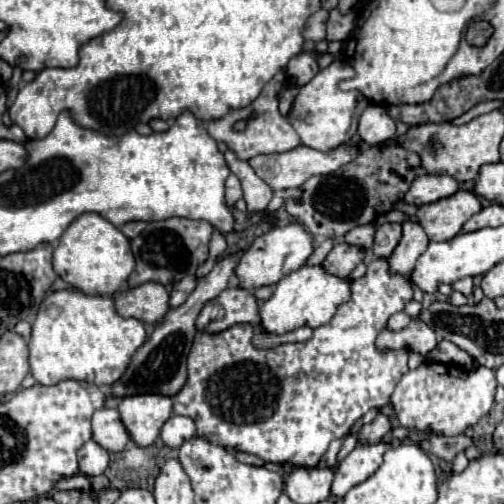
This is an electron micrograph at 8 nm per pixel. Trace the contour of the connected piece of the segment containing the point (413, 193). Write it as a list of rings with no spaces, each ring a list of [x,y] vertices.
[[[417,176],[417,180],[413,180],[409,192],[405,192],[405,204],[415,204],[415,206],[423,206],[423,204],[431,204],[437,202],[439,198],[451,196],[459,190],[457,180],[453,180],[451,176]]]

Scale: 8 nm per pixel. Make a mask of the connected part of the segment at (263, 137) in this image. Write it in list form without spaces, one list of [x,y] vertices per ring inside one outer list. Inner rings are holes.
[[[279,72],[269,84],[265,84],[263,92],[259,94],[253,104],[247,108],[239,108],[223,116],[221,120],[211,120],[207,124],[209,136],[217,142],[225,142],[241,160],[249,160],[257,154],[273,154],[273,152],[287,152],[299,146],[299,136],[293,130],[293,126],[279,114],[277,110],[277,88],[281,88],[285,82],[285,74]]]

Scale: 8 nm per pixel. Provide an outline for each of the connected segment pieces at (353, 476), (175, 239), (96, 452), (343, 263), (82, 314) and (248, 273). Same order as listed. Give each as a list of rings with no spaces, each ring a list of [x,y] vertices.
[[[369,444],[369,446],[357,446],[337,468],[335,480],[331,484],[331,494],[335,498],[343,498],[353,486],[365,482],[383,462],[385,450],[389,450],[389,444]]]
[[[169,218],[147,224],[145,230],[131,240],[137,266],[129,276],[129,288],[141,286],[145,282],[159,282],[163,286],[171,286],[183,276],[195,274],[197,266],[209,256],[209,240],[213,232],[215,228],[209,222],[189,218]]]
[[[93,440],[85,442],[77,450],[77,458],[79,458],[79,472],[85,474],[85,476],[99,476],[99,474],[105,472],[107,464],[109,464],[107,450],[103,450]]]
[[[337,242],[323,260],[321,268],[325,268],[325,272],[333,272],[333,276],[347,276],[361,260],[363,260],[361,248],[351,246],[347,242]]]
[[[57,290],[45,296],[29,338],[29,366],[39,384],[83,380],[109,388],[129,366],[133,352],[145,342],[145,328],[135,318],[121,318],[109,296],[89,296],[79,290]]]
[[[301,224],[273,226],[267,234],[255,238],[253,244],[241,254],[235,272],[239,278],[239,288],[253,290],[261,286],[273,286],[289,272],[299,270],[307,262],[311,252],[313,252],[313,236],[307,234]]]

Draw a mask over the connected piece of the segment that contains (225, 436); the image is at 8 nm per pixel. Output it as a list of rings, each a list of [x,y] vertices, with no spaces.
[[[373,260],[367,272],[351,282],[351,296],[341,308],[337,308],[333,320],[315,328],[313,338],[301,344],[281,344],[271,350],[255,350],[251,344],[253,326],[237,324],[219,334],[195,334],[193,348],[187,356],[187,382],[183,390],[173,398],[173,414],[189,416],[197,420],[197,436],[233,448],[255,454],[265,462],[289,462],[295,466],[317,466],[331,440],[343,438],[349,428],[373,408],[389,404],[389,396],[395,390],[399,378],[407,368],[407,350],[393,350],[379,354],[375,348],[375,336],[387,326],[391,314],[403,310],[413,298],[411,286],[399,274],[391,274],[387,260]]]

